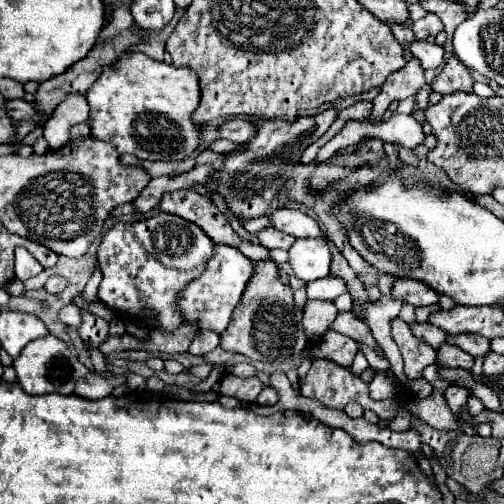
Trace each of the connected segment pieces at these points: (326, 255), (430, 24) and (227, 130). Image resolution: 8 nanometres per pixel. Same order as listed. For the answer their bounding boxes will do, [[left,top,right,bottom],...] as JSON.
[[289,238,331,282],[411,14,443,40],[219,118,257,144]]

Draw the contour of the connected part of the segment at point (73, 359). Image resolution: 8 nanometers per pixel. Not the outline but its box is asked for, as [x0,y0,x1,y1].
[13,334,89,394]

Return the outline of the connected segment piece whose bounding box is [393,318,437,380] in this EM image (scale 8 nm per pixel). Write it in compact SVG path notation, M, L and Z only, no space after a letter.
M401 318L393 320L393 340L397 342L401 356L405 360L403 374L409 380L419 380L423 376L423 368L429 364L435 364L435 358L437 358L435 350L427 342L415 338L411 334L409 324L403 322Z

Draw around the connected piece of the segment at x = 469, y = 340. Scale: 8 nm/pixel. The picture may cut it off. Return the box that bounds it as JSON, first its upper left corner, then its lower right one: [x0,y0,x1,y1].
[447,336,489,356]

